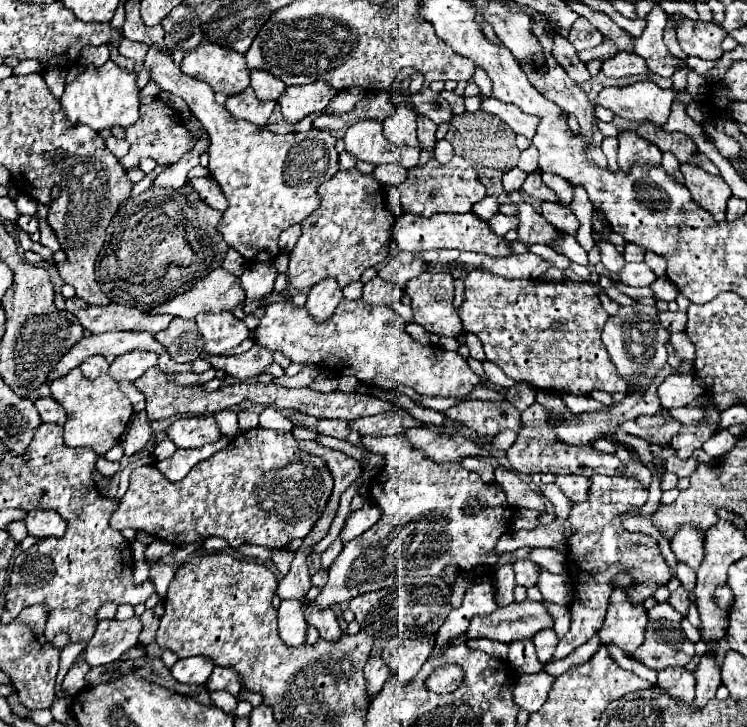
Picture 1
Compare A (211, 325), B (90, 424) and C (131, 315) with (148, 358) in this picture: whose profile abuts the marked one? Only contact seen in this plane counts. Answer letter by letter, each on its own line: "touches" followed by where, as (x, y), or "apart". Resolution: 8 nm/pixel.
A: apart
B: touches (113, 377)
C: apart

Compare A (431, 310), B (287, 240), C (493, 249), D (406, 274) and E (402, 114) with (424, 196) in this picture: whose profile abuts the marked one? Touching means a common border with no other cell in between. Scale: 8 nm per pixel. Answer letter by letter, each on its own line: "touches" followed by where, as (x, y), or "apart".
A: apart
B: apart
C: touches (436, 214)
D: apart
E: apart

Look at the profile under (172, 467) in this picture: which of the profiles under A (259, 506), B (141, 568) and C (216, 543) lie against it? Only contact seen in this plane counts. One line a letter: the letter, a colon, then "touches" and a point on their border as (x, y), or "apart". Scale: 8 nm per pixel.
A: touches (191, 467)
B: apart
C: apart

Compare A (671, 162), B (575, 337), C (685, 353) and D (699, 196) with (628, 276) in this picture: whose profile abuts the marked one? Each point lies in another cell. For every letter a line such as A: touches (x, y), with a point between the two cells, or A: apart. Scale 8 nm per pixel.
A: apart
B: apart
C: apart
D: apart

